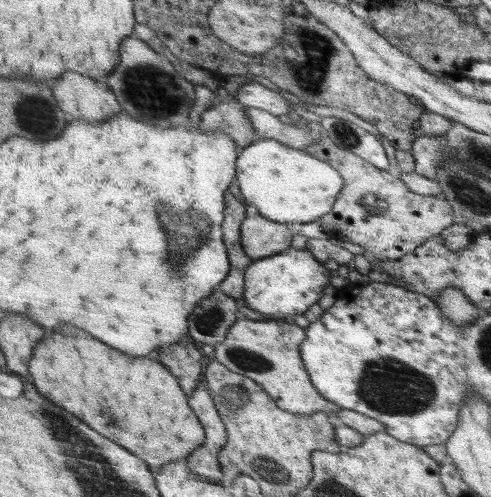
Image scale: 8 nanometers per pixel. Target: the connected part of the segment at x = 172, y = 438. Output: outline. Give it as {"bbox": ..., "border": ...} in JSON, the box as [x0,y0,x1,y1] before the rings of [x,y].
{"bbox":[31,326,206,476],"border":[[[70,326],[70,328],[62,328],[62,332],[56,332],[52,338],[46,338],[37,346],[31,362],[31,374],[31,379],[38,384],[40,392],[46,398],[64,406],[72,414],[80,416],[94,430],[102,432],[104,436],[110,436],[118,444],[142,456],[150,464],[156,476],[167,464],[188,459],[206,444],[205,425],[191,407],[189,396],[182,388],[181,380],[158,359],[157,355],[140,356],[132,360],[124,352],[114,350],[108,344],[102,344],[102,340],[98,338],[92,338],[86,330]]]}

